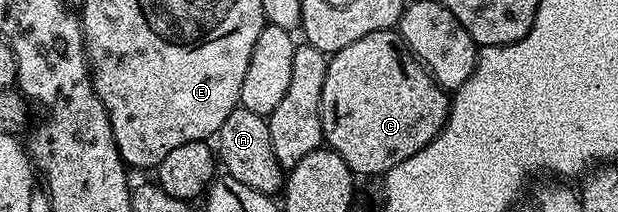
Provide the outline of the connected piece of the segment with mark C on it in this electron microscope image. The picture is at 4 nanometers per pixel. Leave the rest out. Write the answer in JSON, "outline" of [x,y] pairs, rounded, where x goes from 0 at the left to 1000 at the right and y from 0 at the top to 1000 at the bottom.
{"outline":[[[642,146],[604,151],[589,179],[583,179],[583,198],[570,198],[570,217],[557,217],[557,236],[542,245],[532,269],[524,349],[524,425],[518,462],[521,651],[537,712],[550,726],[550,745],[557,745],[557,764],[566,788],[574,835],[607,830],[607,840],[612,840],[628,802],[634,802],[634,783],[641,783],[641,764],[654,764],[654,745],[667,745],[667,726],[673,726],[686,689],[693,689],[693,670],[699,670],[699,651],[706,651],[709,618],[720,594],[722,542],[727,528],[728,472],[725,467],[723,420],[714,415],[701,358],[670,278],[670,250],[659,226]]]}

